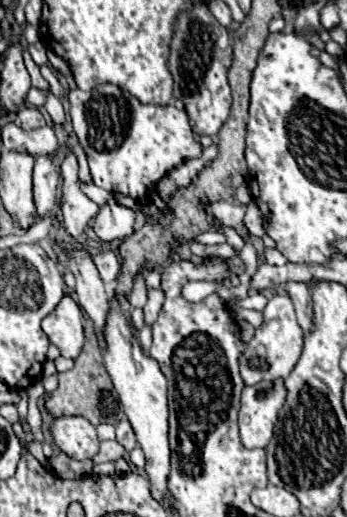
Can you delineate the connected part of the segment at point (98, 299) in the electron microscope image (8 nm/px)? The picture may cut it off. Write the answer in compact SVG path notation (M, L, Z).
M84 249L70 253L66 259L68 259L66 265L70 267L70 271L76 277L78 303L80 303L82 311L94 321L98 345L102 351L106 351L106 341L104 341L102 329L104 329L104 323L110 313L110 297L104 289L104 283L98 277L98 271L92 263L92 257Z

